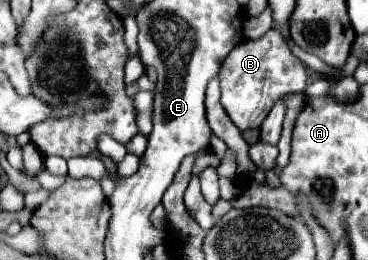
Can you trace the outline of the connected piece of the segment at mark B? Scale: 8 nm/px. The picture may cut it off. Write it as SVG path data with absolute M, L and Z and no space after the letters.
M269 30L259 40L243 40L221 64L221 104L239 130L259 128L273 104L291 92L305 92L307 72L303 62L291 54L283 36Z

